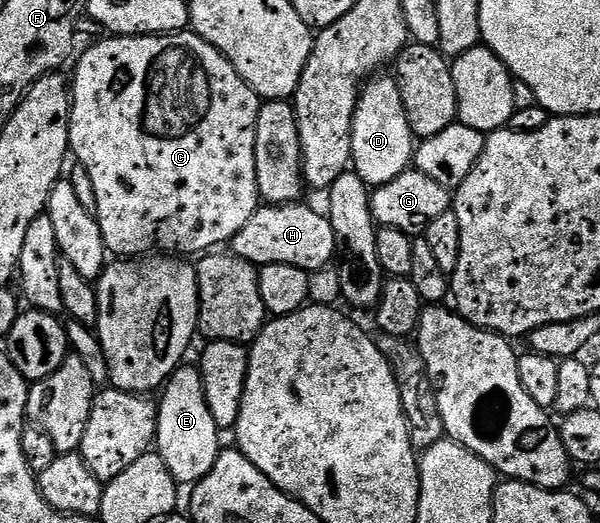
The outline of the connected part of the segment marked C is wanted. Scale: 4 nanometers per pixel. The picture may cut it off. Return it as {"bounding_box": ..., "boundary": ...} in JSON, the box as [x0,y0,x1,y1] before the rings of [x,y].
{"bounding_box":[68,30,262,258],"boundary":[[[191,30],[163,36],[117,36],[104,38],[93,48],[88,48],[76,64],[76,73],[70,76],[72,113],[68,119],[68,146],[75,163],[90,174],[94,182],[96,211],[100,221],[102,238],[109,253],[116,258],[148,258],[153,254],[171,254],[176,258],[192,258],[209,250],[227,245],[250,222],[250,218],[261,207],[260,191],[256,181],[256,123],[262,103],[261,97],[234,70],[232,63],[214,46],[210,46],[201,36]]]}

